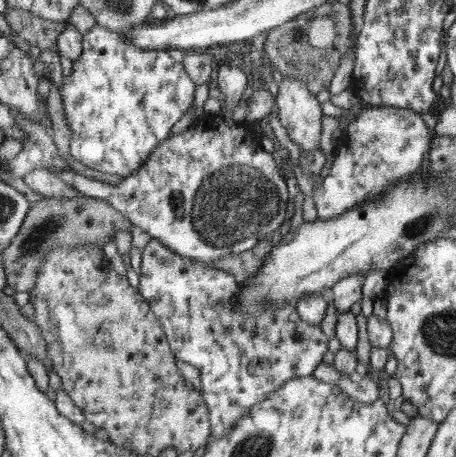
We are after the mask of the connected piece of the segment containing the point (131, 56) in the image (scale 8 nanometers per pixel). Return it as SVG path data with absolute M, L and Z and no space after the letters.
M96 25L84 33L82 46L80 57L72 63L70 75L63 77L60 91L64 116L72 130L70 155L92 170L126 178L144 162L150 150L170 134L186 108L190 108L194 100L194 82L170 52L136 48L136 44L124 40L122 33L112 32L105 26Z

